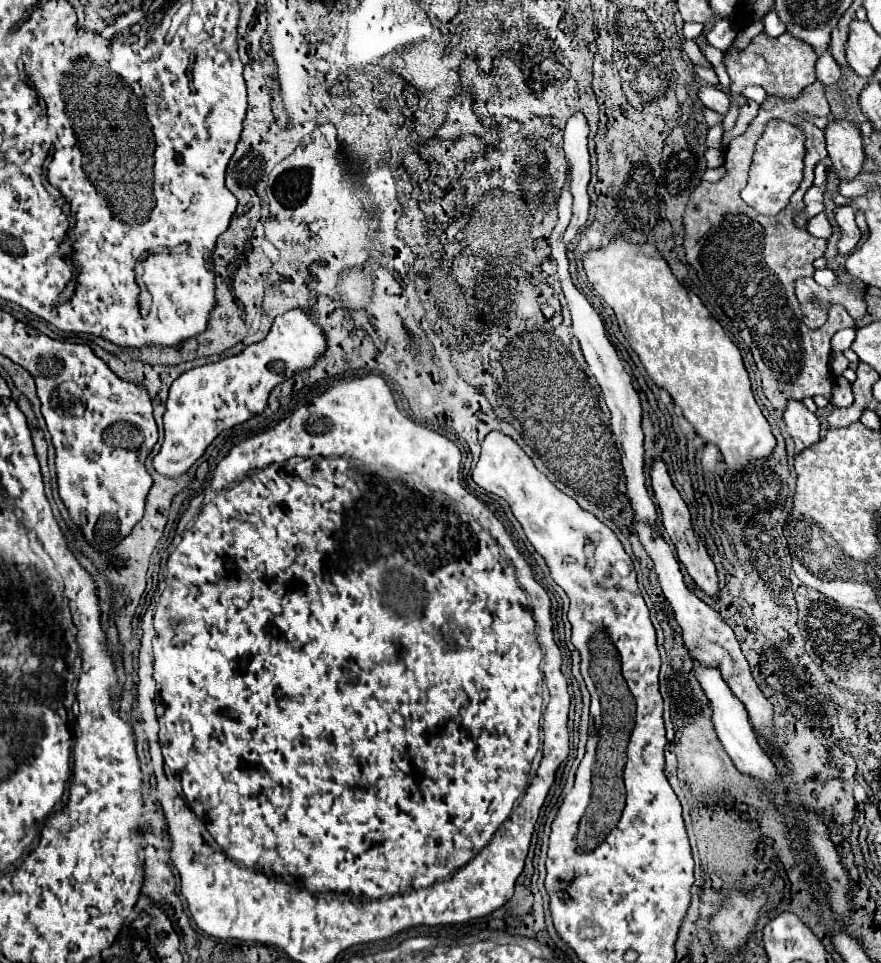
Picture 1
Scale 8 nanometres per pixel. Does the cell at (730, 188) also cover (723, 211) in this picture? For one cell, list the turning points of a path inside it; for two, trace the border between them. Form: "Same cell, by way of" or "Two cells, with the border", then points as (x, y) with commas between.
Same cell, by way of (724, 200)

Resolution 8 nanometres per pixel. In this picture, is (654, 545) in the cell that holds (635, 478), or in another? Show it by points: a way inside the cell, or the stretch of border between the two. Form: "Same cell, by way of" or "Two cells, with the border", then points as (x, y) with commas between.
Two cells, with the border (635, 519), (637, 519), (637, 521), (648, 521), (655, 529), (657, 529)

